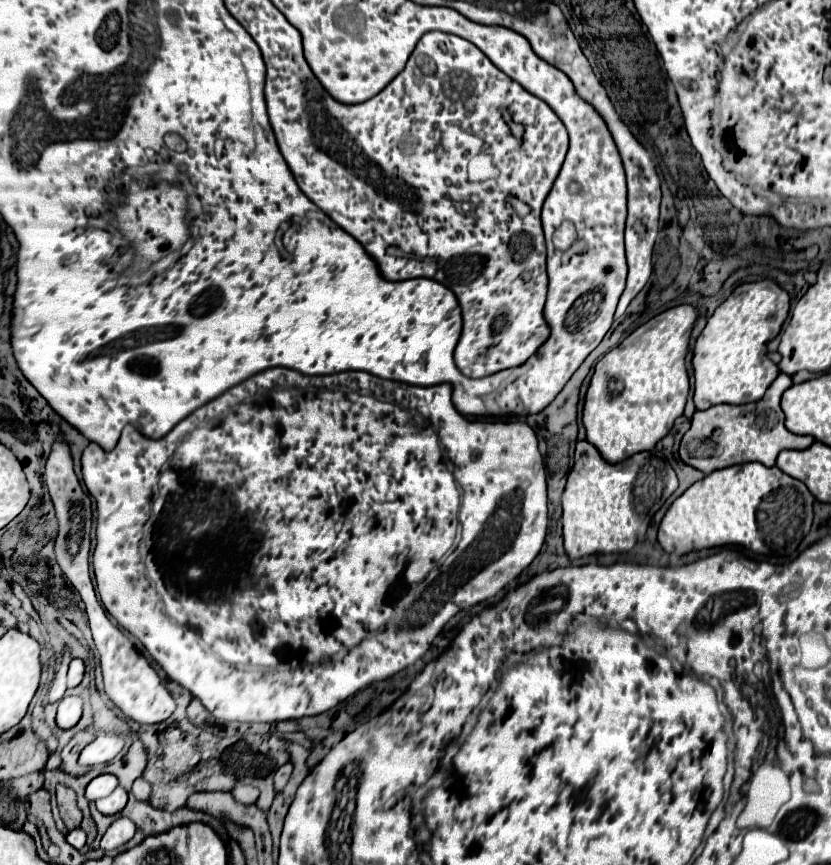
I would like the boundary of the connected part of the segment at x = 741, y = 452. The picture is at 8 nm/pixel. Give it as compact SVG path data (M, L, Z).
M778 374L778 378L770 384L766 394L758 402L750 402L742 406L718 404L704 412L694 412L692 426L680 442L682 462L696 470L702 470L704 474L710 474L714 470L722 470L722 468L728 468L734 464L746 464L746 462L760 462L764 466L774 466L776 456L782 450L808 448L814 442L812 436L796 436L788 432L784 426L780 396L792 384L794 382L788 374Z

